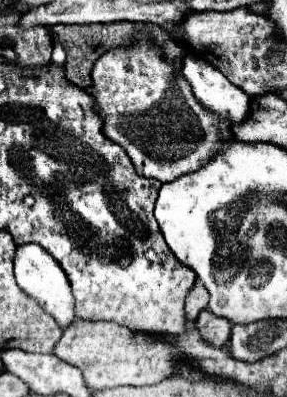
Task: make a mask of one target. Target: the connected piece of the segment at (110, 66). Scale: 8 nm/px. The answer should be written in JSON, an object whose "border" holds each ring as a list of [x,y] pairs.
{"border":[[[138,32],[132,40],[132,44],[108,50],[94,62],[90,92],[98,100],[100,114],[106,120],[104,134],[128,152],[136,172],[160,182],[172,182],[188,172],[196,172],[222,150],[222,144],[232,136],[230,120],[216,116],[194,98],[192,86],[186,82],[182,68],[176,66],[176,62],[166,60],[164,50],[156,46],[146,32]]]}

